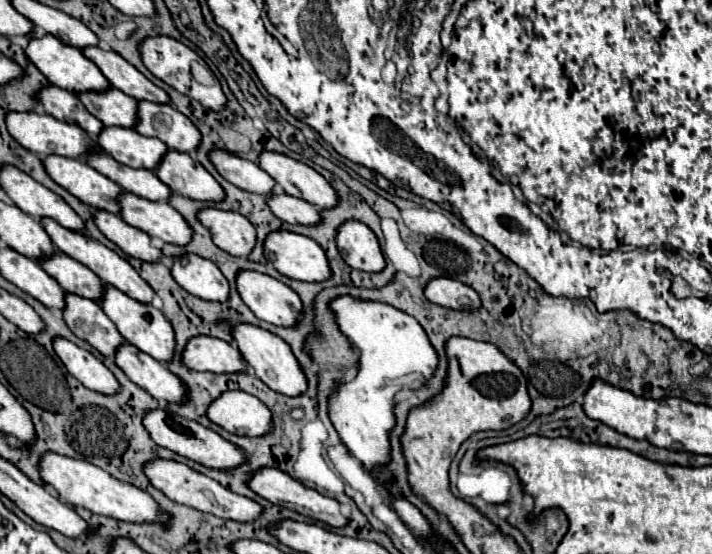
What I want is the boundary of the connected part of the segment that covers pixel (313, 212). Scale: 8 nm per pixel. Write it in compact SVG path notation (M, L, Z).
M271 193L271 197L265 197L269 209L287 223L303 223L303 225L315 225L319 223L319 211L315 205L291 197L287 193Z

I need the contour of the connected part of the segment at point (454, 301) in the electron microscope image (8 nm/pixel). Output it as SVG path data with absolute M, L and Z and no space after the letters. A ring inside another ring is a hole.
M435 277L425 285L425 297L437 305L451 309L477 309L481 307L479 295L461 281L451 277Z

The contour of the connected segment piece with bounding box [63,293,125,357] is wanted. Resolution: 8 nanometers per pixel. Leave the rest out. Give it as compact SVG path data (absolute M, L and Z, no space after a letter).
M65 293L63 319L79 339L91 343L103 355L113 357L115 349L125 341L99 303L87 297Z

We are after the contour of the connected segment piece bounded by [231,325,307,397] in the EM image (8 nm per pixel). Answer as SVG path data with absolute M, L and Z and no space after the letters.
M235 325L235 329L231 329L231 335L233 335L233 341L239 347L241 357L247 361L249 369L265 385L269 385L271 389L275 389L275 391L279 391L283 395L289 395L289 397L301 395L305 391L305 387L307 387L305 375L303 375L303 371L301 371L295 355L291 353L289 345L281 337L277 337L277 335L261 329L257 325Z

